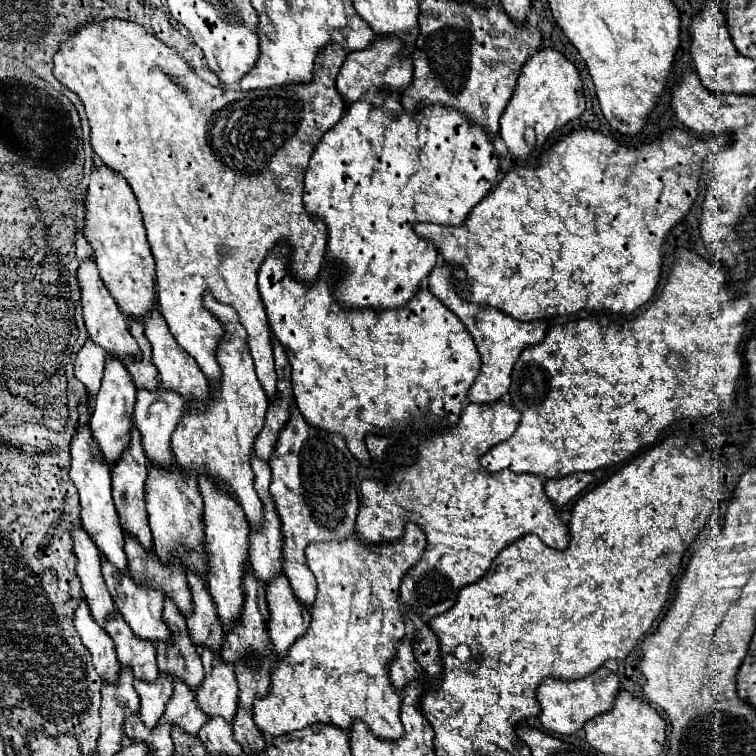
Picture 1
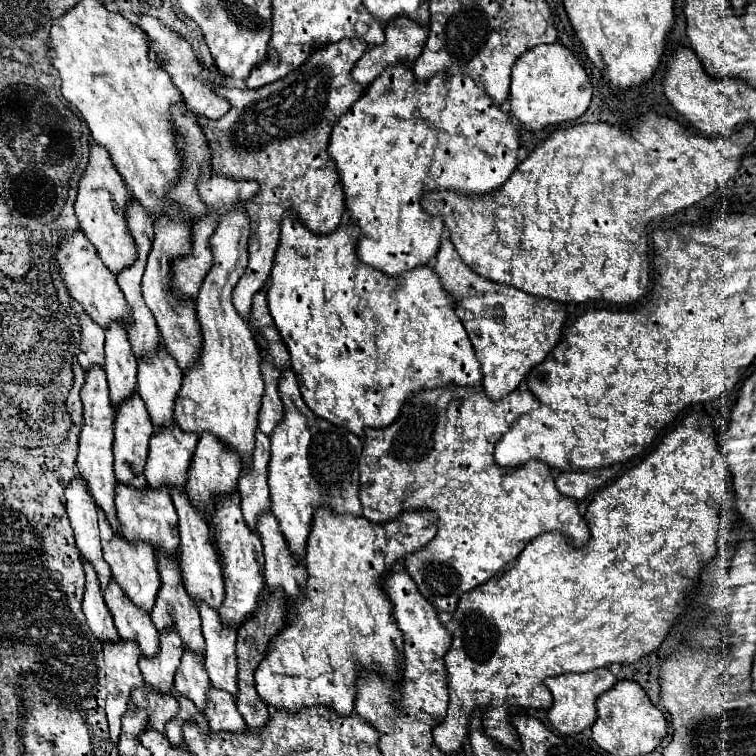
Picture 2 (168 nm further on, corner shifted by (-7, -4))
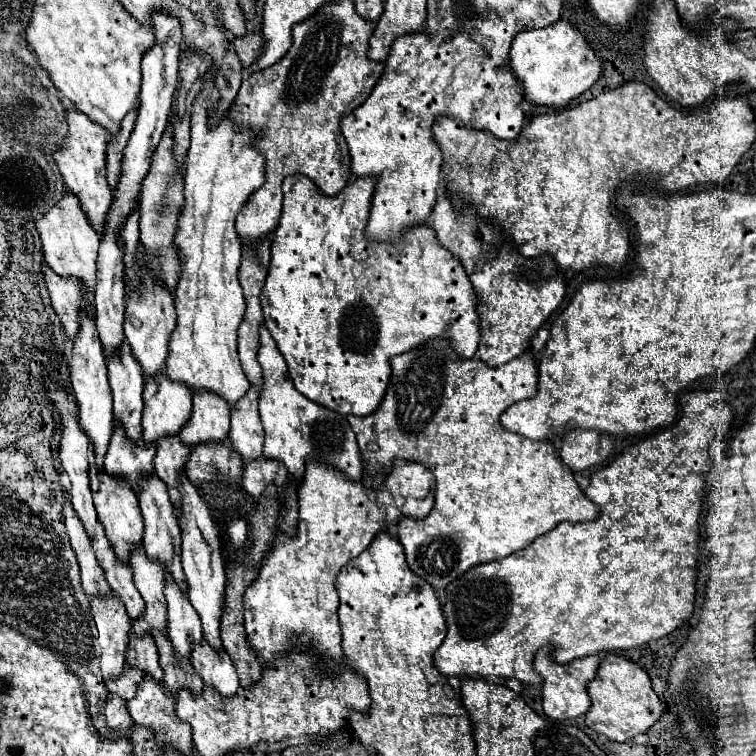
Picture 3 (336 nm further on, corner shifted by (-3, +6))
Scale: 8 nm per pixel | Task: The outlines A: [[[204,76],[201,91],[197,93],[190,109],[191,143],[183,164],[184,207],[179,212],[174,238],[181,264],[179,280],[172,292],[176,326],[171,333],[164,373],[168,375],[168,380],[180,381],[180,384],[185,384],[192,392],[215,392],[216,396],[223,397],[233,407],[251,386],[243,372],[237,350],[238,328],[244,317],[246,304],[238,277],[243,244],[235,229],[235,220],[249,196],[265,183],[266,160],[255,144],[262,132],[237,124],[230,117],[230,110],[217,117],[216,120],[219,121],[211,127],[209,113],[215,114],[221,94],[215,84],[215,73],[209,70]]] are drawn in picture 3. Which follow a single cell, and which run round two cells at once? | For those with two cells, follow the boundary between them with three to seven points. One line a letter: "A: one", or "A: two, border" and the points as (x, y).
A: one

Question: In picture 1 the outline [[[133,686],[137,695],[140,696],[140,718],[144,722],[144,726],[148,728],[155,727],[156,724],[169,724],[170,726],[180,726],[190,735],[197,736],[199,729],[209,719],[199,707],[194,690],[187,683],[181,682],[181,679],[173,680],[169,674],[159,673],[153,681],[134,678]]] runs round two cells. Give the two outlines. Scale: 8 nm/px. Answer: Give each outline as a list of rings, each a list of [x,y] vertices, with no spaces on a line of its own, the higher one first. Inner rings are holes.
[[[159,673],[153,681],[142,681],[134,678],[134,689],[140,696],[140,718],[144,726],[151,728],[159,724],[166,703],[171,699],[173,692],[173,677]]]
[[[181,679],[173,680],[172,697],[166,703],[159,724],[180,726],[190,735],[197,736],[199,729],[208,719],[209,717],[198,705],[194,690],[187,683],[181,682]]]

